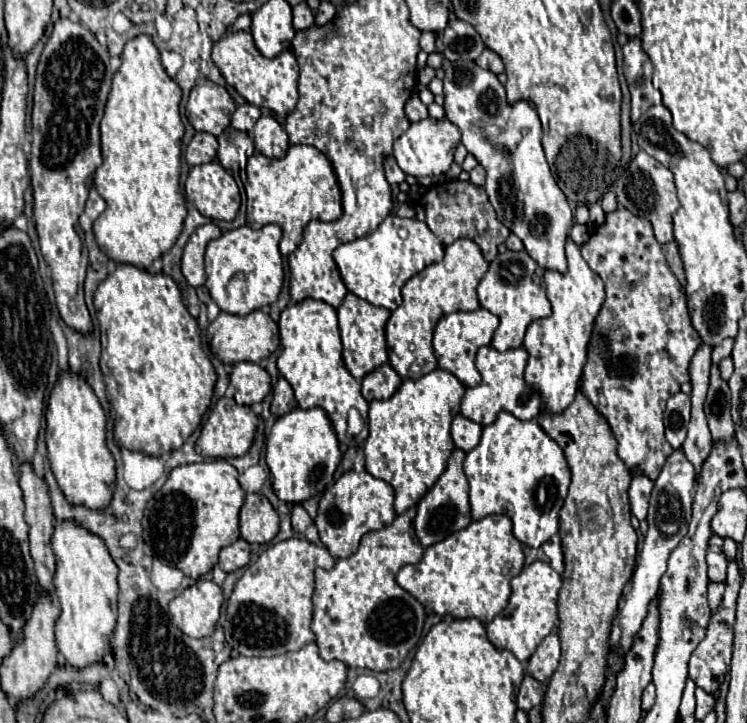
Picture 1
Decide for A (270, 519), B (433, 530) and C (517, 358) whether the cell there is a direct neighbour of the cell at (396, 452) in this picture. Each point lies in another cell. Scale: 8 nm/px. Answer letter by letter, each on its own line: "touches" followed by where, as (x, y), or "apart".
A: apart
B: touches (437, 478)
C: touches (461, 400)

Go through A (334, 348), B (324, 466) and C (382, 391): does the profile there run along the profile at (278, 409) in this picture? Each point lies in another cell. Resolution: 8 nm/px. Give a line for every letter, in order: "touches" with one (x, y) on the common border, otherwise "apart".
A: touches (291, 387)
B: touches (286, 412)
C: apart

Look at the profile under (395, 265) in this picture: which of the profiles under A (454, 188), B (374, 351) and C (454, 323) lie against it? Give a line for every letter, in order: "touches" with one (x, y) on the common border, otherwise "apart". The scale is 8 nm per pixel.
A: touches (430, 230)
B: touches (368, 301)
C: apart

